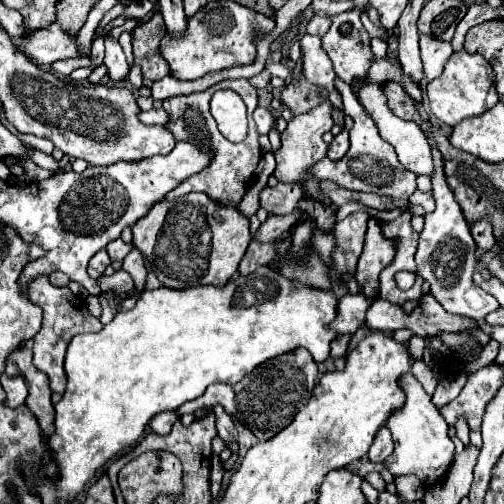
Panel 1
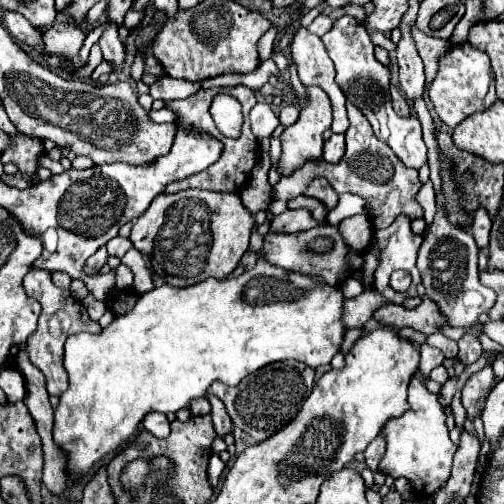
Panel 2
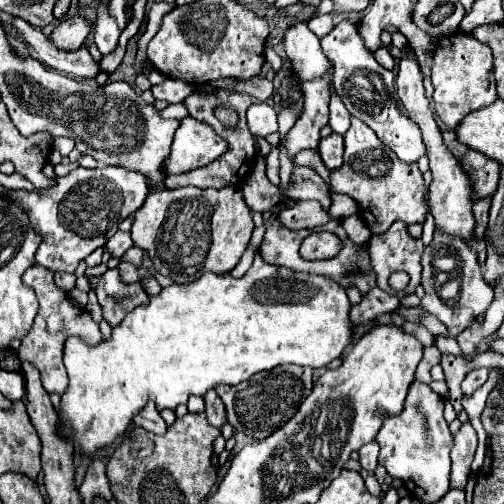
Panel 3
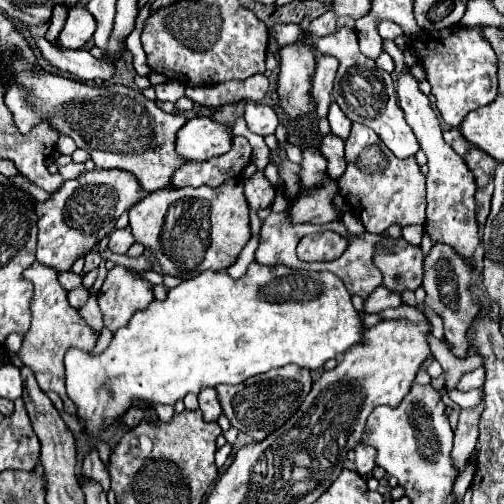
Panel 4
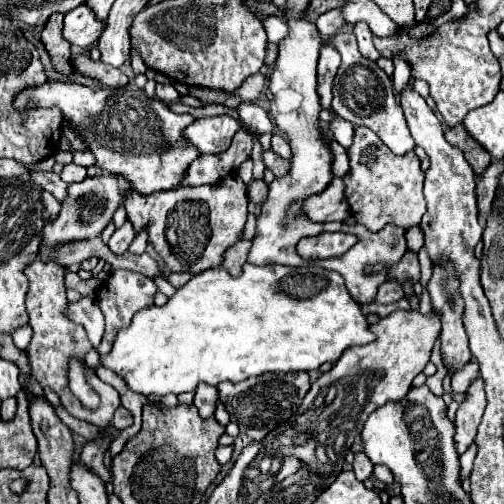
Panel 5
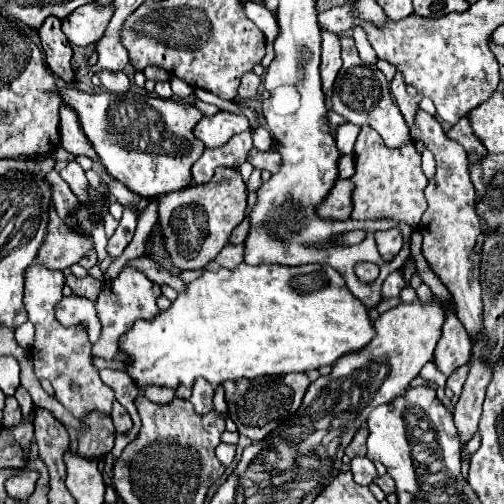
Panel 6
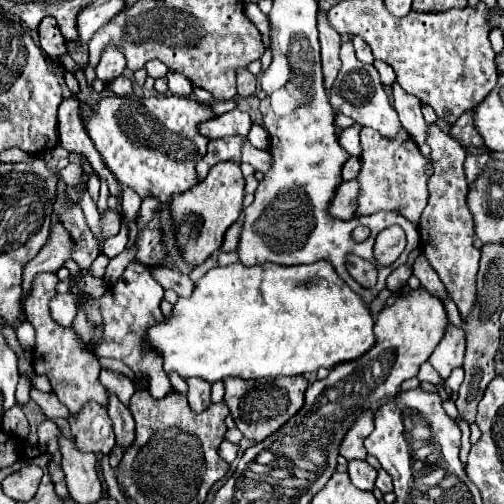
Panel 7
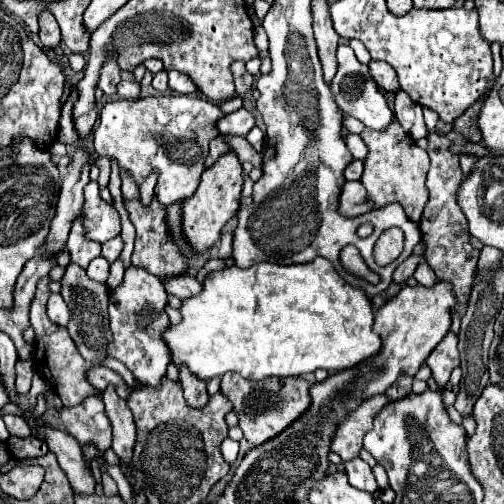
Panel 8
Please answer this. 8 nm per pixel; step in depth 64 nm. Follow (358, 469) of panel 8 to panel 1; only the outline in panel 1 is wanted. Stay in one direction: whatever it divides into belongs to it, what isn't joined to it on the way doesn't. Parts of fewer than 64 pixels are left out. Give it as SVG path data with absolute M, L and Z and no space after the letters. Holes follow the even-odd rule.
M382 426L370 446L370 462L384 462L394 450L394 442L392 442L392 432L388 432L386 426Z

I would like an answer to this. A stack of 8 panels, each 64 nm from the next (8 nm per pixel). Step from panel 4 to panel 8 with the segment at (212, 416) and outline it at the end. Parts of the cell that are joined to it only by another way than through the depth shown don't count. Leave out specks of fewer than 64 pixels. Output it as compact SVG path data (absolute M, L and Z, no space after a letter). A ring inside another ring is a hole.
M182 368L180 370L180 384L182 384L184 398L190 408L204 408L204 404L208 404L210 396L206 390L206 380L200 380L194 374L190 374L186 368Z

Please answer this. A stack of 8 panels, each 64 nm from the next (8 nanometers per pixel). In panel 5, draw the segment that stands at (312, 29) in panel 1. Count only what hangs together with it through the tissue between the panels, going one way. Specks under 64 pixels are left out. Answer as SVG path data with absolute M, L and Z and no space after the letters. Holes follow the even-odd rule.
M330 10L322 16L318 16L316 28L322 34L322 38L332 38L338 32L338 28L342 26L342 22L344 22L344 18L342 18L340 10Z

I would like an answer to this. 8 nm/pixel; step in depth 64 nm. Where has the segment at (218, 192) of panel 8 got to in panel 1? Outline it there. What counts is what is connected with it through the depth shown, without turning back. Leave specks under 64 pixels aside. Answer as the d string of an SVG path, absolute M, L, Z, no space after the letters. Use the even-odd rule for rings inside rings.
M192 192L174 202L158 202L148 212L148 216L132 226L132 242L146 256L152 272L158 276L162 286L224 286L238 270L238 264L252 240L248 226L248 218L242 216L236 206L220 206L214 204L206 194ZM204 228L208 228L208 232L212 234L210 248L204 248ZM206 250L210 250L208 272Z

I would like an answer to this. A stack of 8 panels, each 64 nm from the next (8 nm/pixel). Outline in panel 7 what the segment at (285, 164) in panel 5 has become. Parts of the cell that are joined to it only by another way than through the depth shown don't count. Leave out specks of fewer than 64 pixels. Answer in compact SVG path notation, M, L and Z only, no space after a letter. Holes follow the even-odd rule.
M246 142L244 150L242 150L242 162L252 164L254 170L268 172L268 168L272 166L272 154L268 150L258 150L250 142Z

